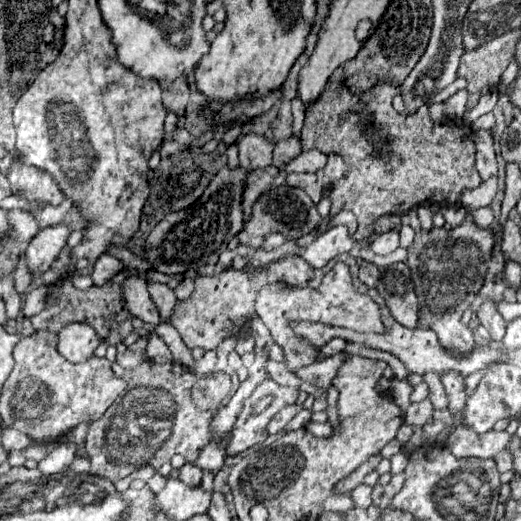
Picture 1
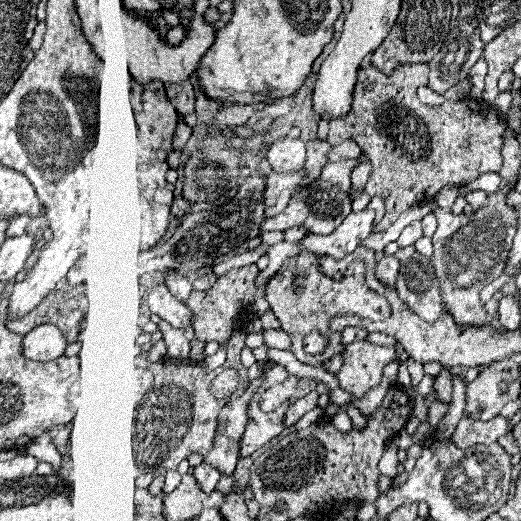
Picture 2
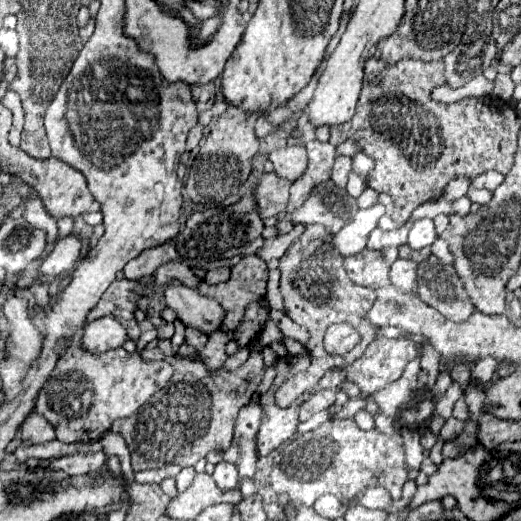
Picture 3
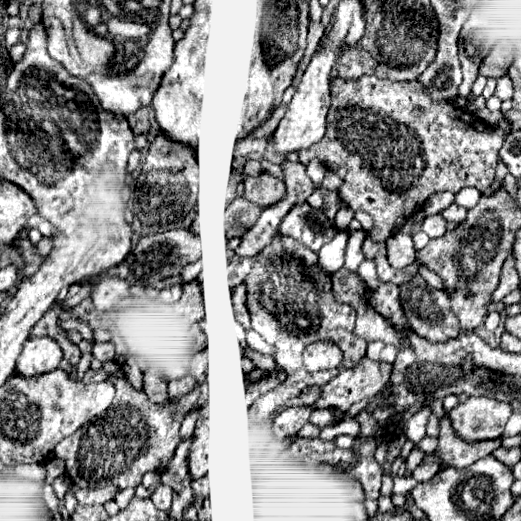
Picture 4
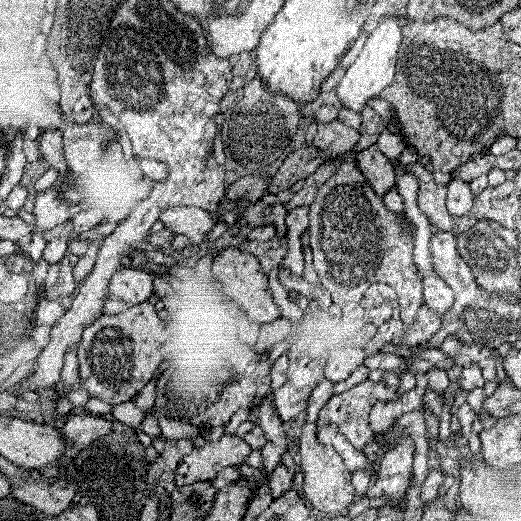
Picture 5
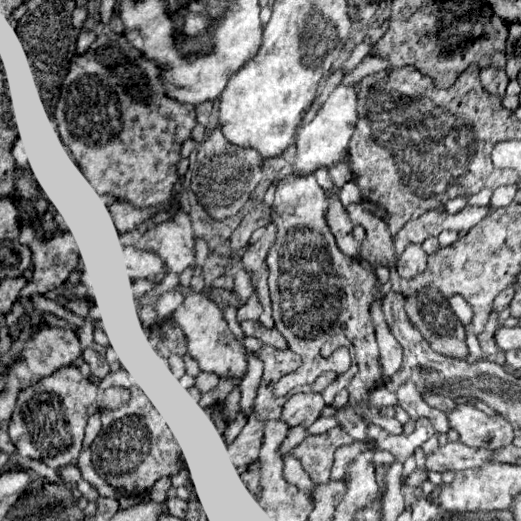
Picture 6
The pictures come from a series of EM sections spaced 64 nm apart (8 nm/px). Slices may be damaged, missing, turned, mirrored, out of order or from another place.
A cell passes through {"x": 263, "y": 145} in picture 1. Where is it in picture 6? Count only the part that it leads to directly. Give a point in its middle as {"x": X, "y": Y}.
{"x": 315, "y": 289}

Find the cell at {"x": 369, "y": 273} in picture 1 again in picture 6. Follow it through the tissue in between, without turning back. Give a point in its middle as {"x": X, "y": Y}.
{"x": 518, "y": 400}

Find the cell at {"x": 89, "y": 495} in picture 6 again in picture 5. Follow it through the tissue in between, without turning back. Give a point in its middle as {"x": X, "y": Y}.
{"x": 150, "y": 426}

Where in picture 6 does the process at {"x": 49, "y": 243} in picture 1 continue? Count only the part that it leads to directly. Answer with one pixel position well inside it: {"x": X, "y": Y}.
{"x": 9, "y": 288}

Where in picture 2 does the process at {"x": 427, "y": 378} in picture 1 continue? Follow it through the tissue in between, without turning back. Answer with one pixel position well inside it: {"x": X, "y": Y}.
{"x": 443, "y": 385}

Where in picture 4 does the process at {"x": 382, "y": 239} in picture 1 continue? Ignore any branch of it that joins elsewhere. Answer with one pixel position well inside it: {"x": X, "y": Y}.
{"x": 400, "y": 248}

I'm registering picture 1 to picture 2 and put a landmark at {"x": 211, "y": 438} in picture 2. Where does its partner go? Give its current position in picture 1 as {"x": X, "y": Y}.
{"x": 194, "y": 444}

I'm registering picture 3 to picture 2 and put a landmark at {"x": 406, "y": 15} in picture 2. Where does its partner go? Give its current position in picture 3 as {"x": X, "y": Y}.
{"x": 415, "y": 12}

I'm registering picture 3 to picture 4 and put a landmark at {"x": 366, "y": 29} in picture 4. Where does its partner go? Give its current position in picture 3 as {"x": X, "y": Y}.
{"x": 400, "y": 12}

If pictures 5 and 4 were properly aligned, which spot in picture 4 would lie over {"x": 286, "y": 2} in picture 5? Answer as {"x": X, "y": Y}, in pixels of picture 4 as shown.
{"x": 173, "y": 66}

